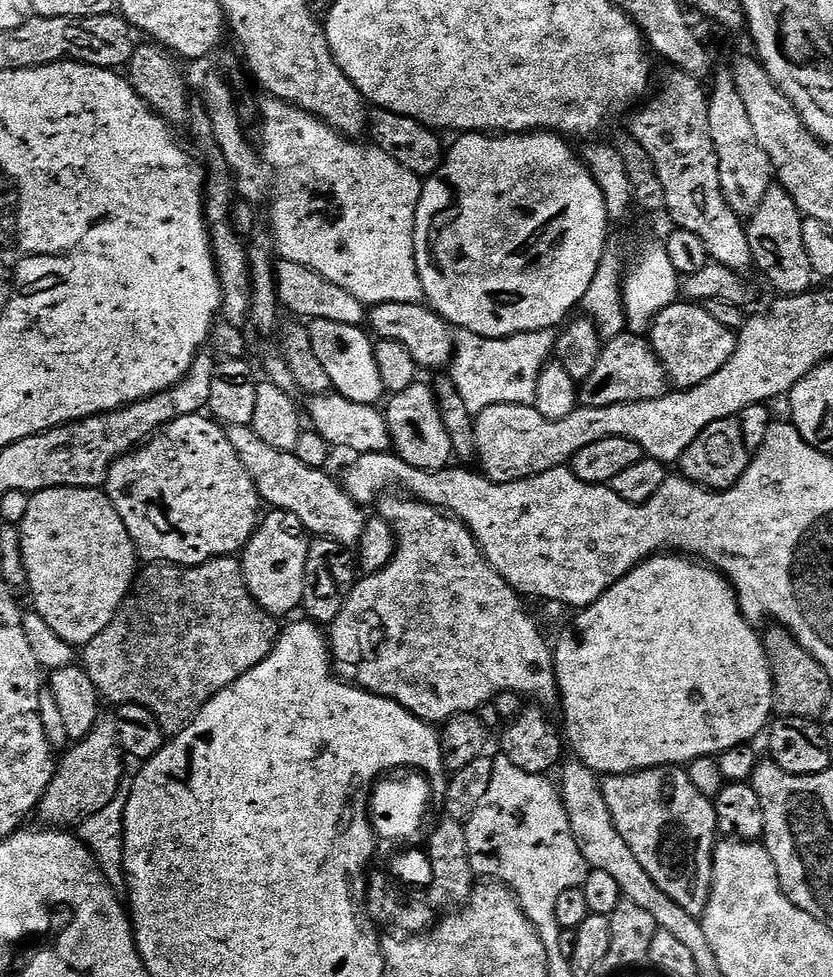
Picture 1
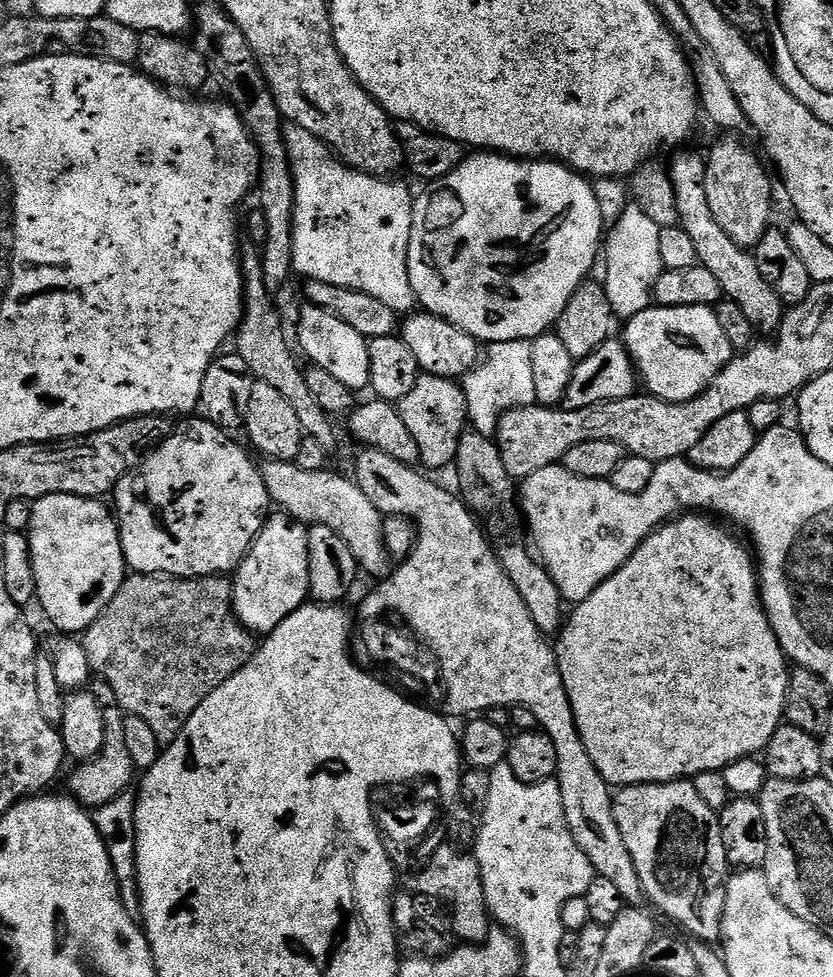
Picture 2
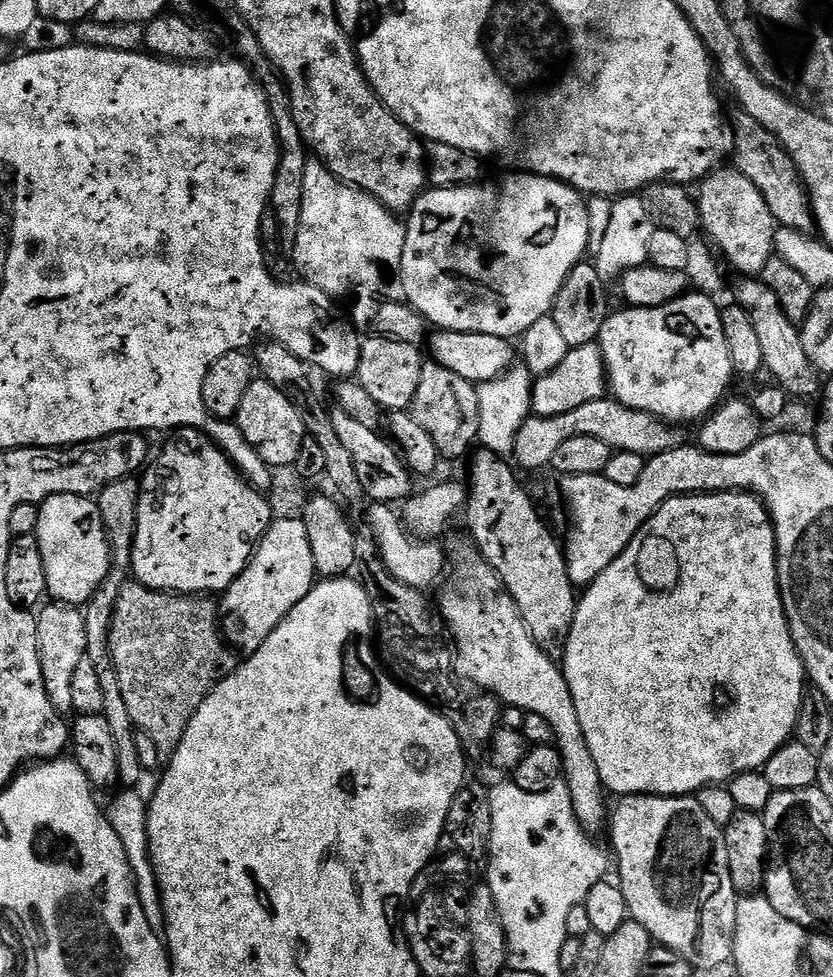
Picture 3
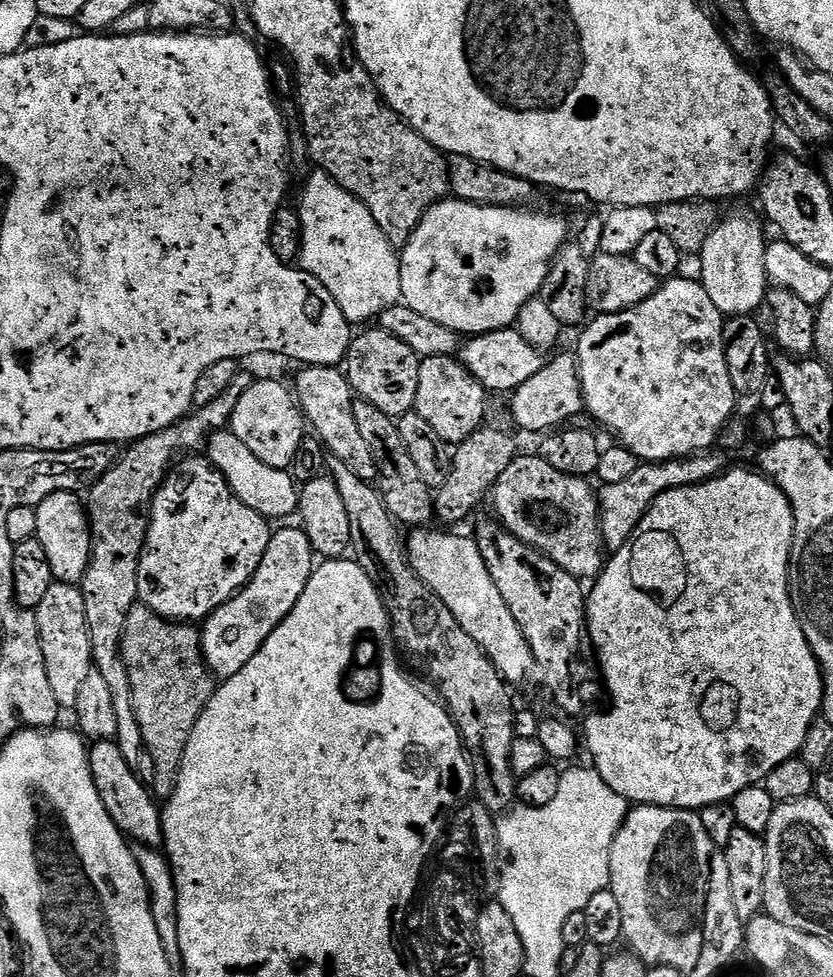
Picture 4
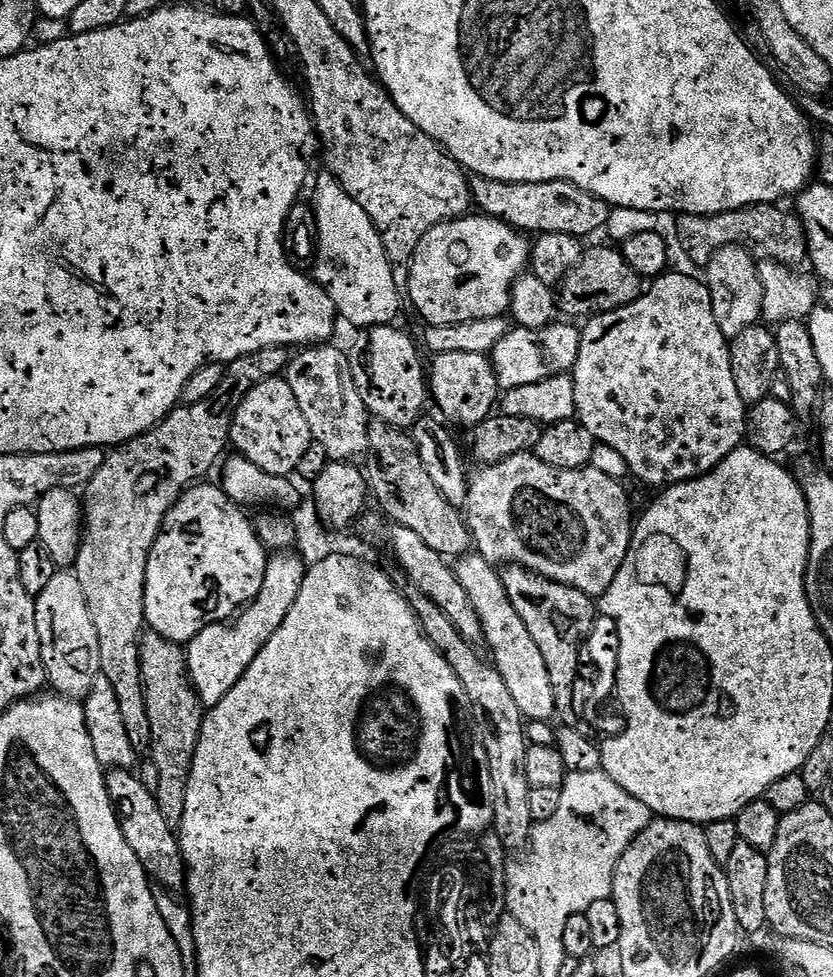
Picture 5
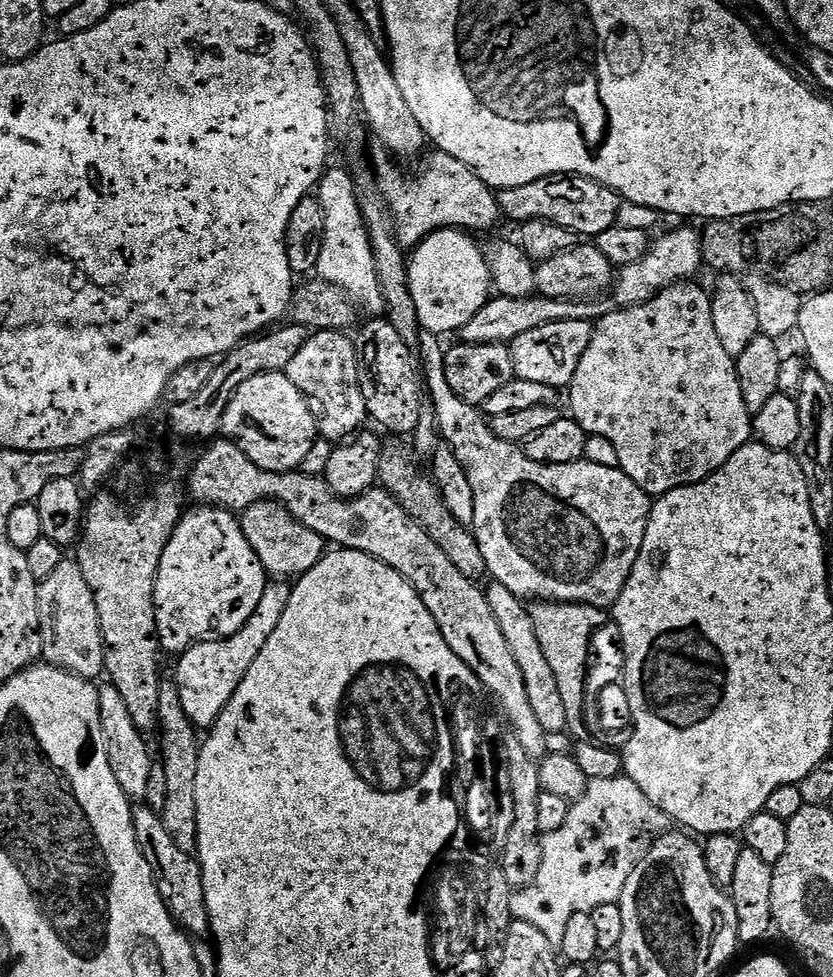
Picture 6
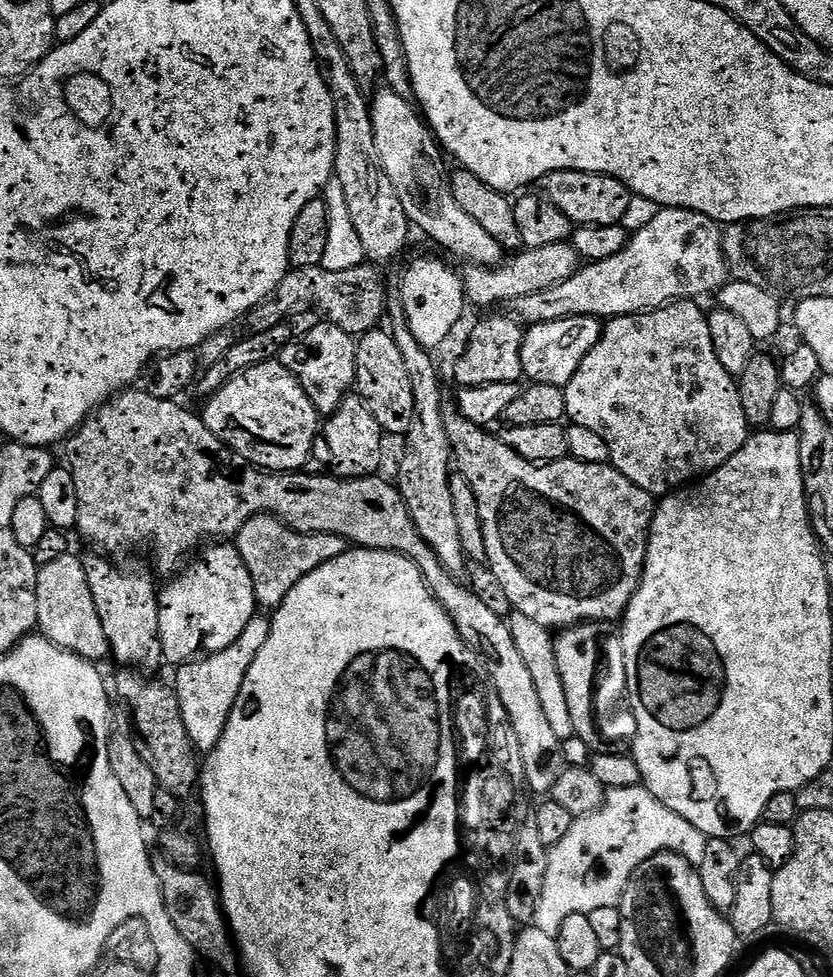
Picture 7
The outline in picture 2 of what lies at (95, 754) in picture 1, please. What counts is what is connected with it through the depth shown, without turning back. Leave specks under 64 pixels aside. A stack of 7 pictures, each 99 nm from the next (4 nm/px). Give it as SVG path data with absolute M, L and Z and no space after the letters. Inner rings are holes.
M95 679L90 686L90 691L96 697L103 710L105 722L106 744L94 759L85 761L76 766L68 784L69 793L73 799L90 810L95 810L112 801L118 794L131 787L131 780L136 774L136 767L132 759L128 758L128 751L123 746L125 738L124 712L116 702L116 695L108 683Z

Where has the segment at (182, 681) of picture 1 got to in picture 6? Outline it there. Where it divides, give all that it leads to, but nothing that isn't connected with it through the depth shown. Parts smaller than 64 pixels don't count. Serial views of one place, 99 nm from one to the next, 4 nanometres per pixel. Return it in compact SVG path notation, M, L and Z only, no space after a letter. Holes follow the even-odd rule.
M164 682L160 686L158 698L158 728L160 732L160 752L166 770L166 803L161 812L163 826L170 838L189 855L197 848L197 802L195 801L195 781L198 779L198 758L201 737L190 722L186 710L182 710L182 698L178 698L175 683Z

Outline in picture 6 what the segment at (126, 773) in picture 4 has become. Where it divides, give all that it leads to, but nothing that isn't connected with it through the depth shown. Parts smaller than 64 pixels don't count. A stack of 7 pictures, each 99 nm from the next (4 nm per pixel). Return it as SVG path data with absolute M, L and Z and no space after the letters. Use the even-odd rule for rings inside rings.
M136 806L132 809L132 821L134 822L134 838L142 850L142 858L150 862L150 870L154 874L158 894L162 894L162 902L168 907L168 913L188 933L189 937L207 937L210 932L210 918L206 910L206 890L202 886L199 859L183 851L170 838L170 834L163 826L161 813L150 810L147 806Z

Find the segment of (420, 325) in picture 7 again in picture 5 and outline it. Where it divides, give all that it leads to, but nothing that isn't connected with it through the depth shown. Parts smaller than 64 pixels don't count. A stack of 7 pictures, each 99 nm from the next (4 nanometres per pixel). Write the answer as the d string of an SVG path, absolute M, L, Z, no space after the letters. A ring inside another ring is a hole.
M483 214L445 220L422 238L408 268L406 296L428 324L457 324L503 316L512 303L514 282L529 264L529 237L509 224Z

